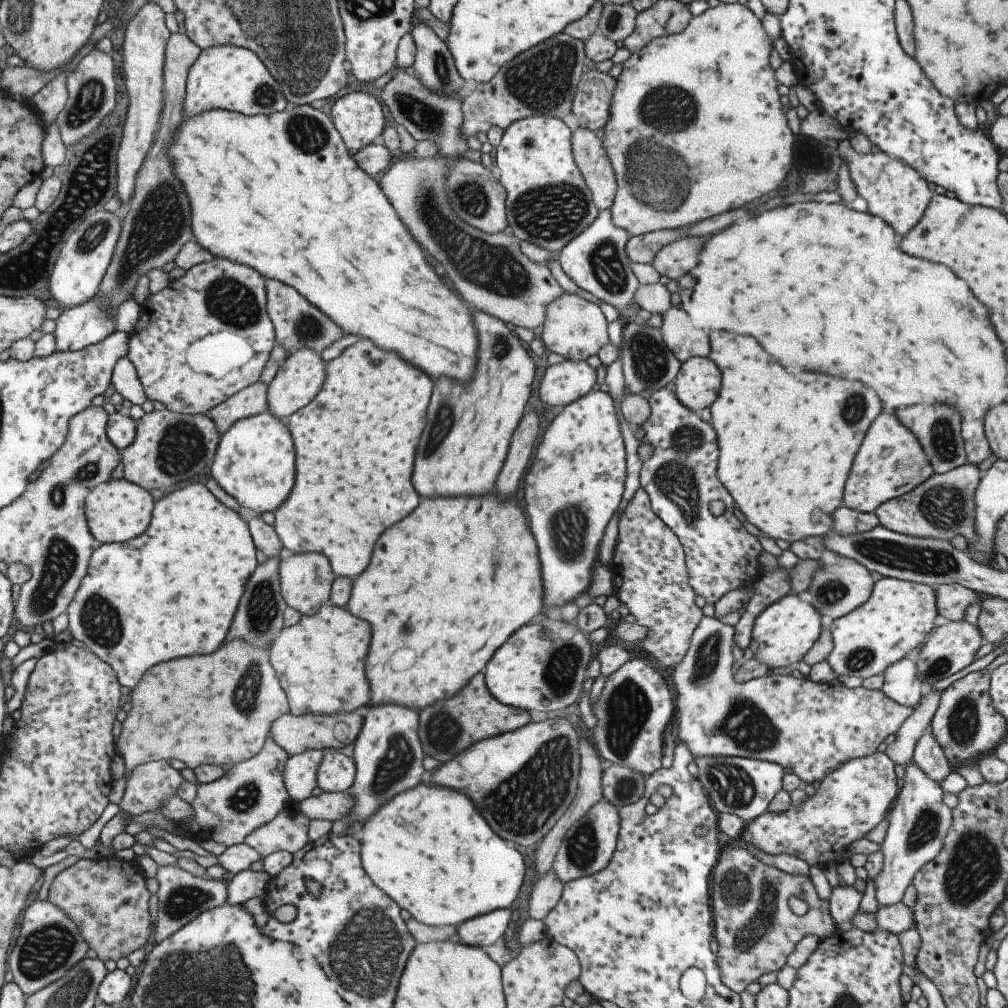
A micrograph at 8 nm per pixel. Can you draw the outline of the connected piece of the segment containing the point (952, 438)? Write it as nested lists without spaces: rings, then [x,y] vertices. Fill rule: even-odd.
[[[921,404],[921,408],[897,408],[894,415],[917,438],[917,442],[923,448],[923,452],[931,464],[931,470],[935,474],[946,473],[967,464],[960,433],[960,418],[959,414],[955,412],[955,408],[951,408],[947,404],[929,404],[929,408],[925,408]]]

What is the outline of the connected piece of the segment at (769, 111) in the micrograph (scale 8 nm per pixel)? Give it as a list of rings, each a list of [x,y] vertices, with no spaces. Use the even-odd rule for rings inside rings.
[[[719,3],[715,7],[708,7],[704,12],[697,16],[692,16],[689,20],[689,24],[677,34],[670,34],[669,36],[662,36],[661,38],[656,38],[648,41],[648,43],[630,54],[629,58],[622,63],[621,74],[617,78],[615,83],[615,88],[613,89],[613,96],[611,97],[611,102],[609,105],[609,118],[604,126],[604,138],[602,140],[603,150],[607,154],[607,158],[610,160],[611,168],[614,172],[614,177],[616,180],[616,191],[615,196],[613,197],[612,204],[609,208],[610,217],[614,225],[617,225],[619,228],[628,232],[630,236],[639,236],[640,234],[647,234],[650,232],[664,231],[664,230],[673,230],[679,228],[679,226],[687,226],[689,224],[695,224],[703,218],[709,218],[709,216],[715,216],[715,214],[723,214],[723,212],[729,212],[733,208],[741,208],[743,204],[747,202],[753,202],[757,200],[759,196],[763,194],[769,194],[769,190],[775,190],[783,180],[785,176],[791,171],[791,155],[793,154],[793,133],[789,130],[787,126],[787,119],[783,112],[781,112],[781,104],[779,104],[779,94],[777,93],[777,81],[775,80],[775,71],[771,66],[769,66],[769,52],[772,49],[772,40],[767,36],[767,33],[763,30],[763,25],[752,13],[747,9],[745,5],[739,3]]]

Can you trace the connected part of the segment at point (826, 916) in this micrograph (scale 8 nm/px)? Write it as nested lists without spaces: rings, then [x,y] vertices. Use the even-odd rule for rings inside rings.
[[[743,832],[735,845],[721,846],[709,880],[709,906],[713,908],[713,934],[718,948],[715,958],[721,984],[737,994],[751,982],[756,982],[761,974],[780,970],[786,964],[789,952],[805,934],[823,939],[836,928],[827,900],[817,896],[808,876],[788,874],[763,864],[741,846],[742,842],[749,842]],[[793,896],[807,904],[803,916],[796,916],[789,910],[787,900]]]

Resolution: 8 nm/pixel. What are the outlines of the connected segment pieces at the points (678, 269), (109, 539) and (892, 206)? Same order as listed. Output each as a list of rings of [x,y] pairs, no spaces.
[[[713,234],[681,238],[677,242],[669,242],[667,246],[663,246],[655,252],[653,262],[650,264],[660,276],[667,276],[667,278],[679,282],[681,277],[684,277],[697,264],[697,254],[709,236],[713,236]]]
[[[125,479],[105,480],[84,498],[84,513],[91,536],[100,544],[120,543],[143,534],[149,526],[154,501],[149,491]]]
[[[843,139],[837,140],[837,152],[841,163],[847,164],[853,188],[856,194],[865,200],[870,215],[885,220],[887,226],[891,226],[899,234],[905,234],[921,220],[933,193],[929,190],[929,184],[915,172],[914,168],[909,168],[901,160],[893,160],[891,156],[885,156],[878,150],[858,154]]]

